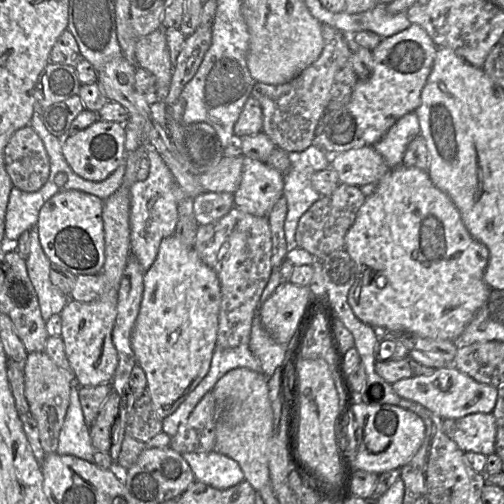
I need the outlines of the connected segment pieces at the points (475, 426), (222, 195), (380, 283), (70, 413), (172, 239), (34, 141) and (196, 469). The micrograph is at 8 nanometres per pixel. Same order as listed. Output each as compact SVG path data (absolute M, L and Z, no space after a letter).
M474 413L457 419L444 419L444 433L463 452L485 456L495 453L496 422L492 413Z
M205 191L193 199L193 212L198 225L219 220L233 207L234 193Z
M400 165L390 169L376 184L375 191L366 197L365 202L357 212L354 223L347 231L344 248L355 263L355 280L348 293L348 303L356 317L374 329L408 331L421 337L454 342L485 304L491 292L491 288L484 281L484 272L489 260L488 248L470 235L457 207L444 192L432 183L428 172L416 167Z
M72 383L70 403L62 425L57 453L73 455L88 462L94 463L94 448L91 443L90 427L84 420L80 400L80 385Z
M174 234L164 238L155 261L144 273L140 310L131 333L131 347L145 373L147 389L159 418L173 414L208 373L216 347L220 303L221 288L216 273L199 258L195 249L187 249Z
M30 125L12 135L4 150L4 160L13 186L22 191L35 192L48 180L49 156Z
M188 452L181 454L196 481L217 489L227 489L245 480L240 465L231 457L218 453Z

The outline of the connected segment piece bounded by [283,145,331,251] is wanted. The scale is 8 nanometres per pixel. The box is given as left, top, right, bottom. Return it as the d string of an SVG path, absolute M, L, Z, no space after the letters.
M311 145L302 152L289 152L289 171L283 175L283 196L287 201L284 233L289 249L296 248L295 234L300 217L322 196L313 189L311 176L327 169L331 155Z

